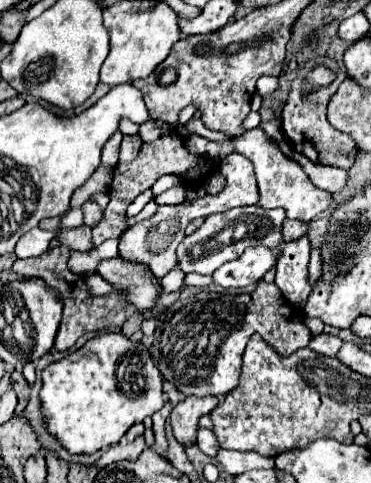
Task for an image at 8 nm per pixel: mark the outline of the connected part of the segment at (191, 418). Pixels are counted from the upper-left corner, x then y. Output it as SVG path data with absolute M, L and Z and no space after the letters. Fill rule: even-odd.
M186 397L170 413L170 425L180 443L192 445L196 441L198 419L204 413L210 413L218 405L216 397Z

